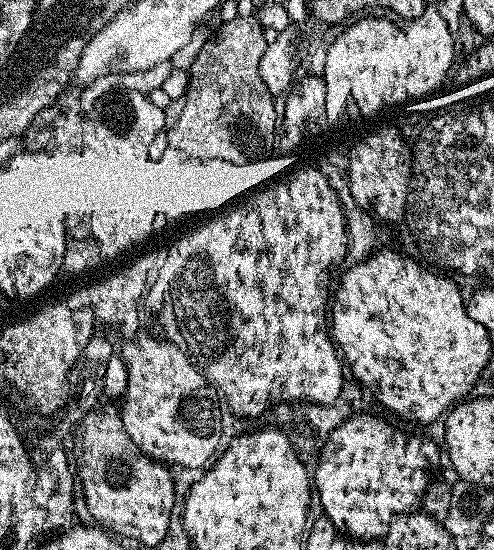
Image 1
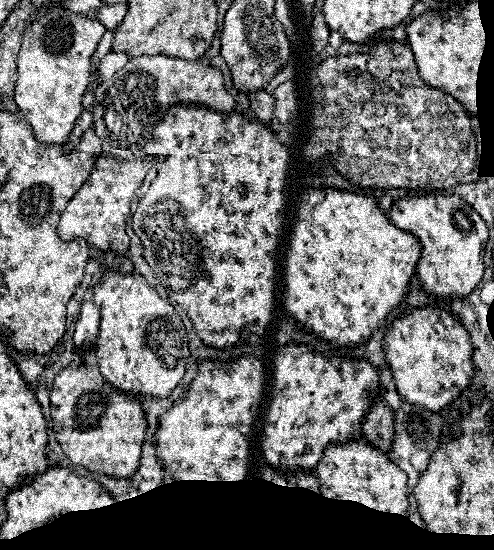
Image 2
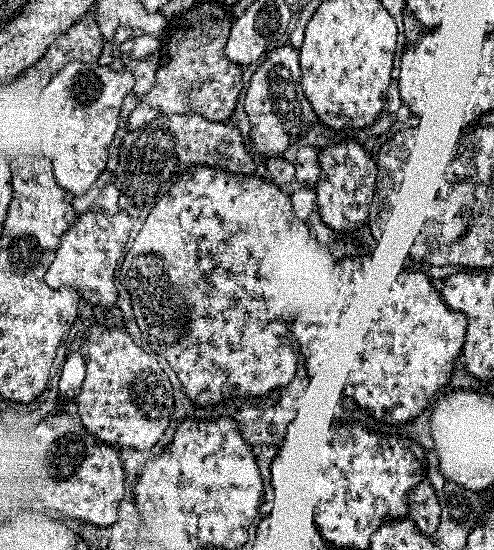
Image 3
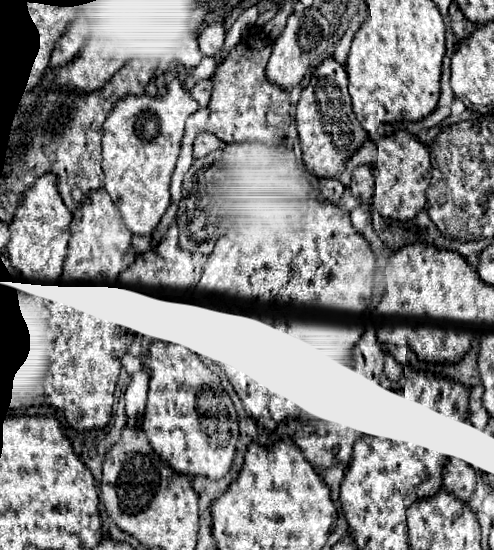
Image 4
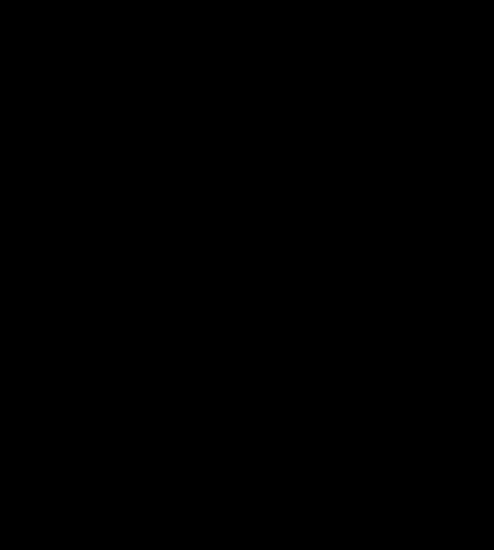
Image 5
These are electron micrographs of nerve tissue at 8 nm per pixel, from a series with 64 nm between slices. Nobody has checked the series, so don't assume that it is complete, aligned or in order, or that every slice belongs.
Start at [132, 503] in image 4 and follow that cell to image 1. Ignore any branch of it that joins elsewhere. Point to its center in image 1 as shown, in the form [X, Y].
[127, 491]

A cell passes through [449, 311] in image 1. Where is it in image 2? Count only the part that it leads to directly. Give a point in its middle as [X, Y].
[337, 264]

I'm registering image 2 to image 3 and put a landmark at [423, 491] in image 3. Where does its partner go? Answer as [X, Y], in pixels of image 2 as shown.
[378, 414]

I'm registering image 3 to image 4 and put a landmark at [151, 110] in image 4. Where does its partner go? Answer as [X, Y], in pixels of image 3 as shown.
[97, 76]

